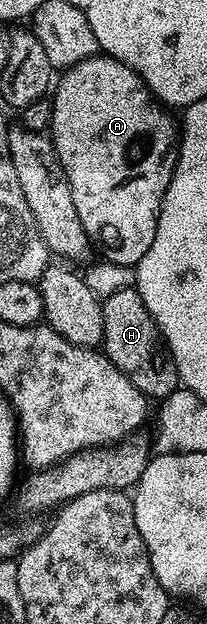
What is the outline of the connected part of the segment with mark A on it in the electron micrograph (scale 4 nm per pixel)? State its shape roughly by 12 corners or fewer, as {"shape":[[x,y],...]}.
{"shape":[[128,66],[61,73],[48,135],[91,245],[152,246],[180,128]]}

